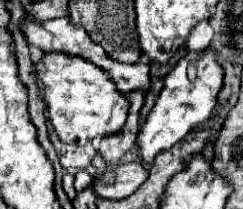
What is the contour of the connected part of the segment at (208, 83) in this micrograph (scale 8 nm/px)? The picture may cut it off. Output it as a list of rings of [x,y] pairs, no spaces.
[[[205,48],[205,50],[189,50],[181,62],[169,72],[169,76],[163,80],[163,90],[149,114],[149,118],[143,122],[137,144],[139,152],[143,156],[143,164],[151,168],[153,158],[169,150],[173,144],[183,140],[197,124],[203,124],[211,118],[215,106],[217,106],[217,94],[223,86],[225,70],[221,70],[221,64],[217,62],[217,50]]]

